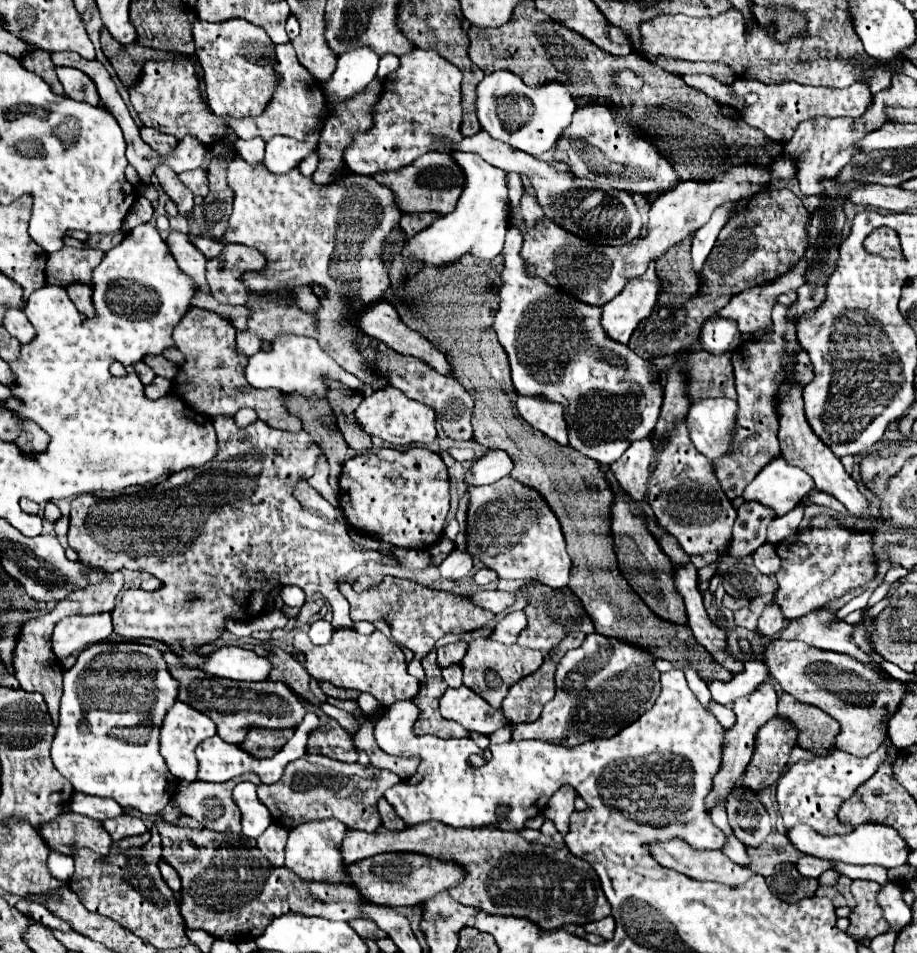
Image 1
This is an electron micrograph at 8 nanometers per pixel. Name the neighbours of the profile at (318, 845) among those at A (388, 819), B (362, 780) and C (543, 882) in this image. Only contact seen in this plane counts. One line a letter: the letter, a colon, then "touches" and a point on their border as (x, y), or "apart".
A: apart
B: touches (322, 819)
C: touches (341, 848)

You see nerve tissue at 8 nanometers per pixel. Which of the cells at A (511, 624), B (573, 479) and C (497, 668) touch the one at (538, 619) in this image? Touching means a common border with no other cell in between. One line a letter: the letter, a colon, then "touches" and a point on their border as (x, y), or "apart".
A: touches (525, 626)
B: touches (583, 606)
C: touches (531, 649)

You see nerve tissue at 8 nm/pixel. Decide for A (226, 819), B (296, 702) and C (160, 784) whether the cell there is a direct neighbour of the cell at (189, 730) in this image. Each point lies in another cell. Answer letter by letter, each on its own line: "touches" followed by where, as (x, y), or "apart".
A: touches (189, 783)
B: touches (202, 712)
C: touches (160, 746)

